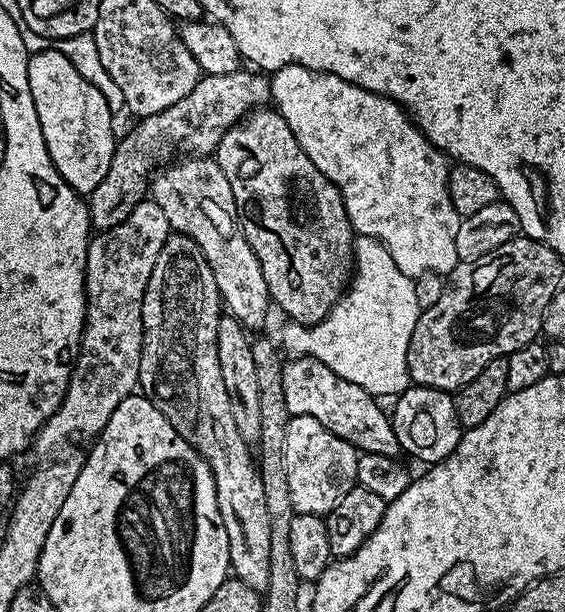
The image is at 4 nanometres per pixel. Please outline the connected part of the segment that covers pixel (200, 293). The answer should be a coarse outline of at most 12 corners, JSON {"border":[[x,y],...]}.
{"border":[[168,235],[139,389],[206,460],[231,573],[267,591],[270,516],[218,368],[222,303]]}

